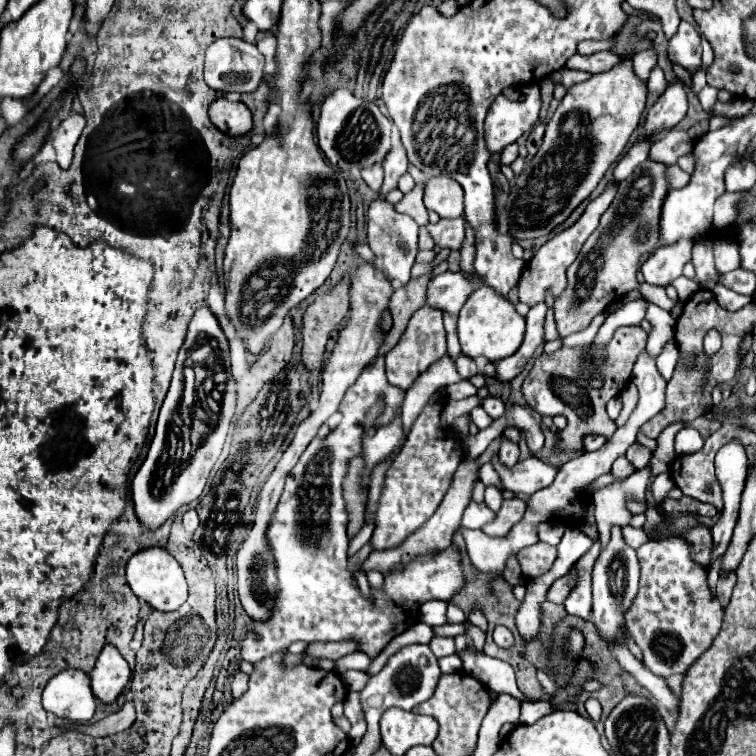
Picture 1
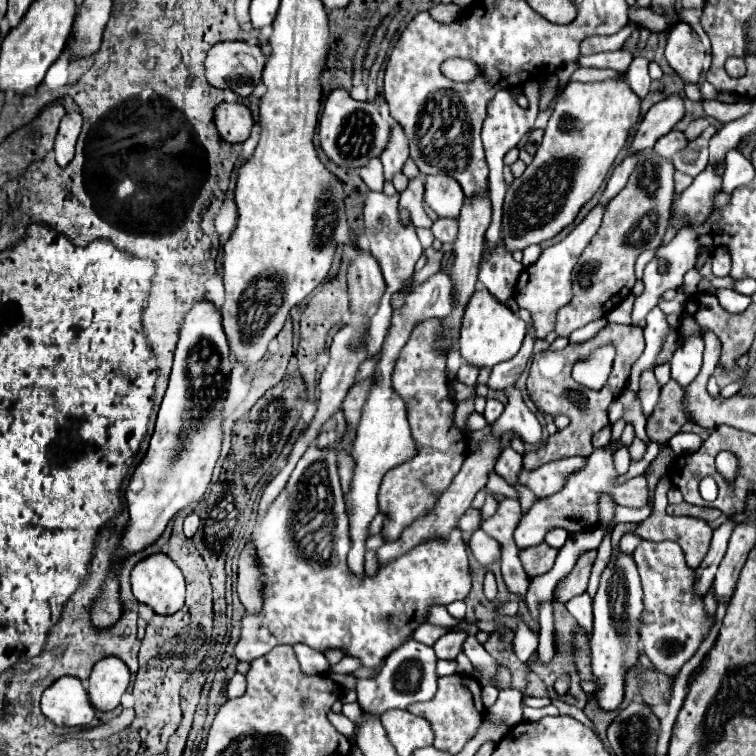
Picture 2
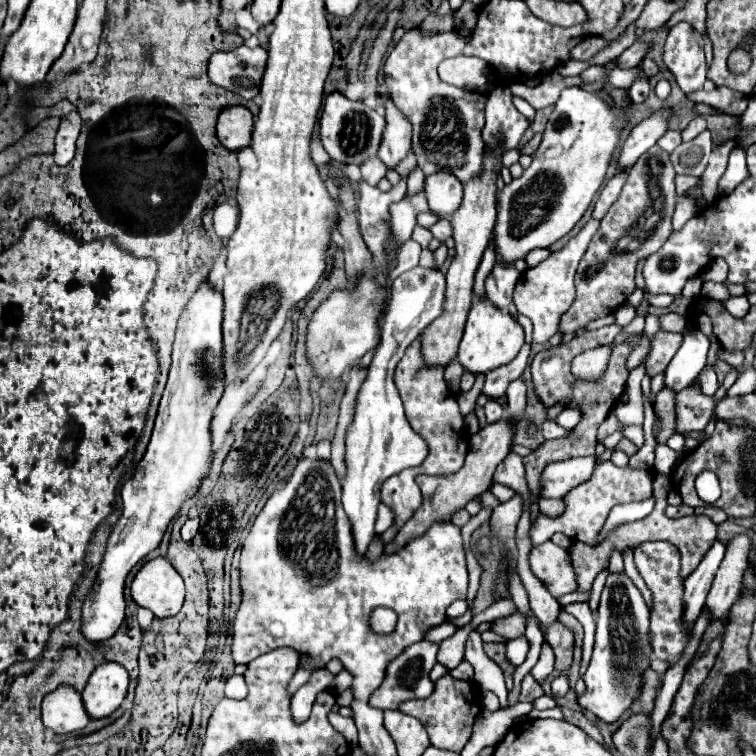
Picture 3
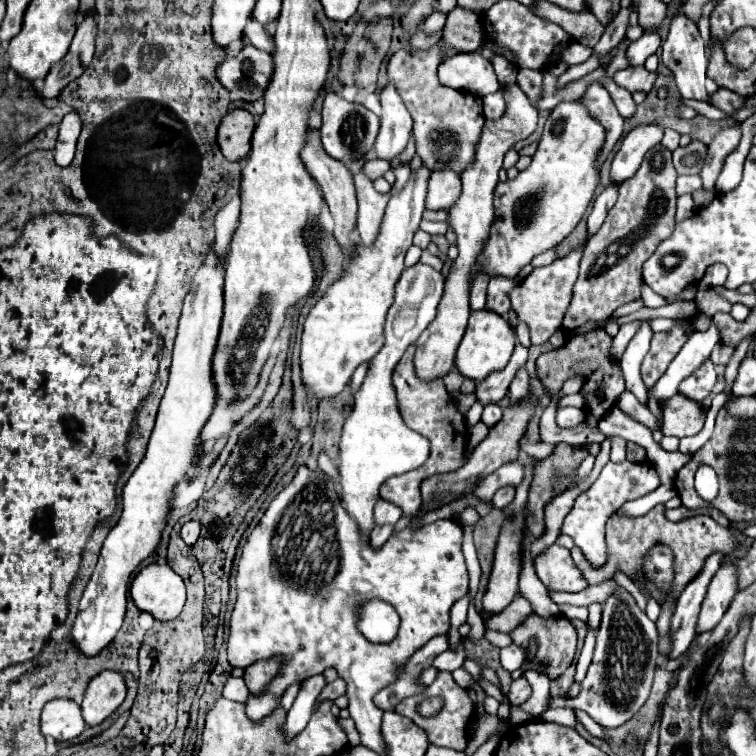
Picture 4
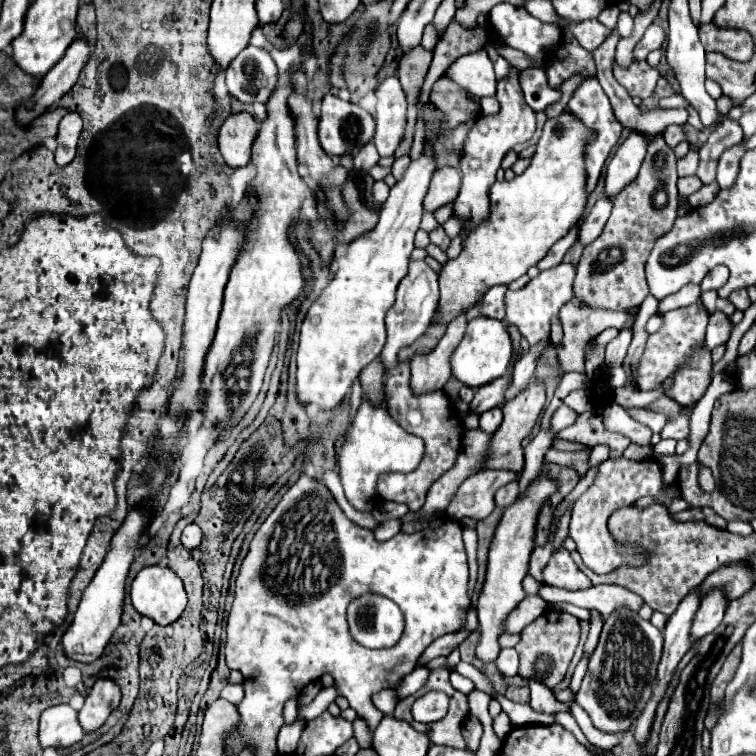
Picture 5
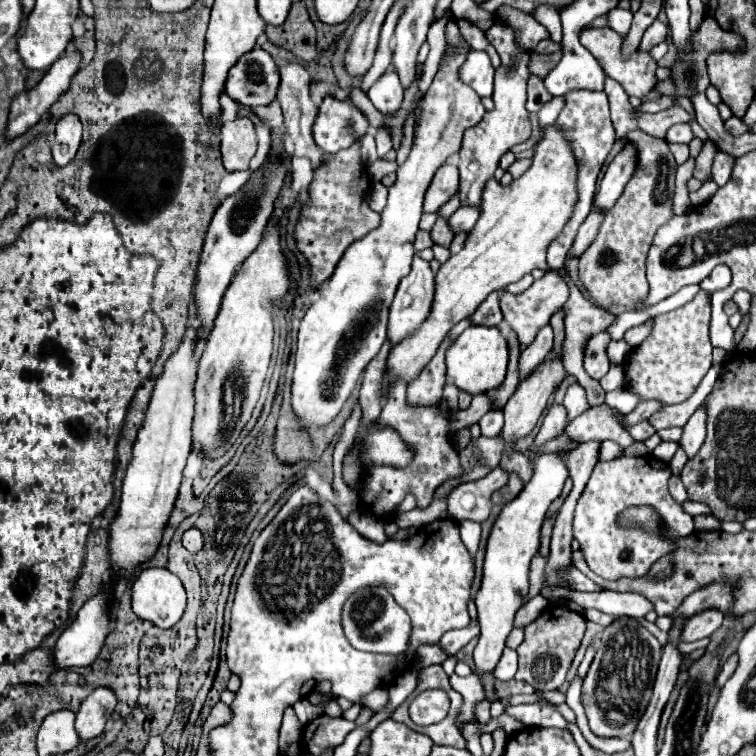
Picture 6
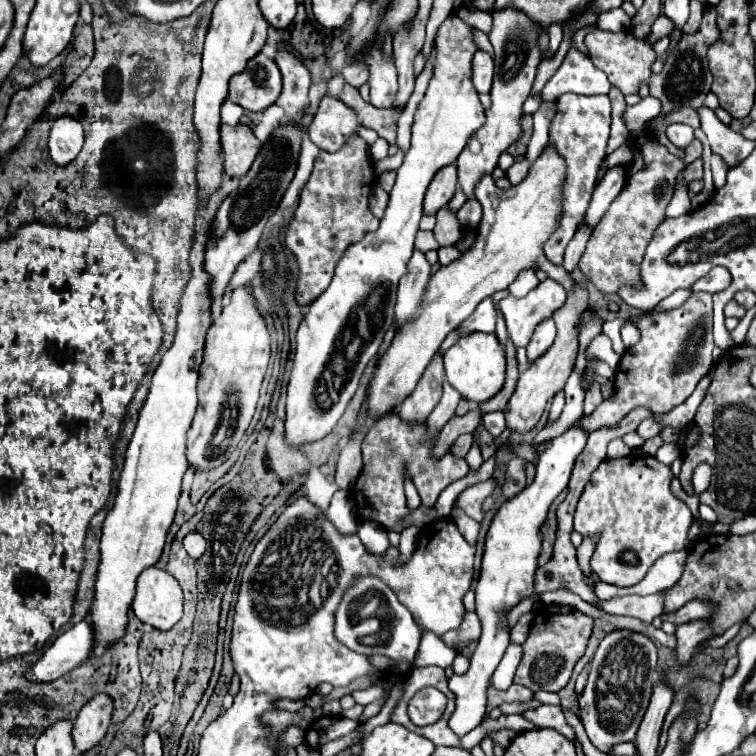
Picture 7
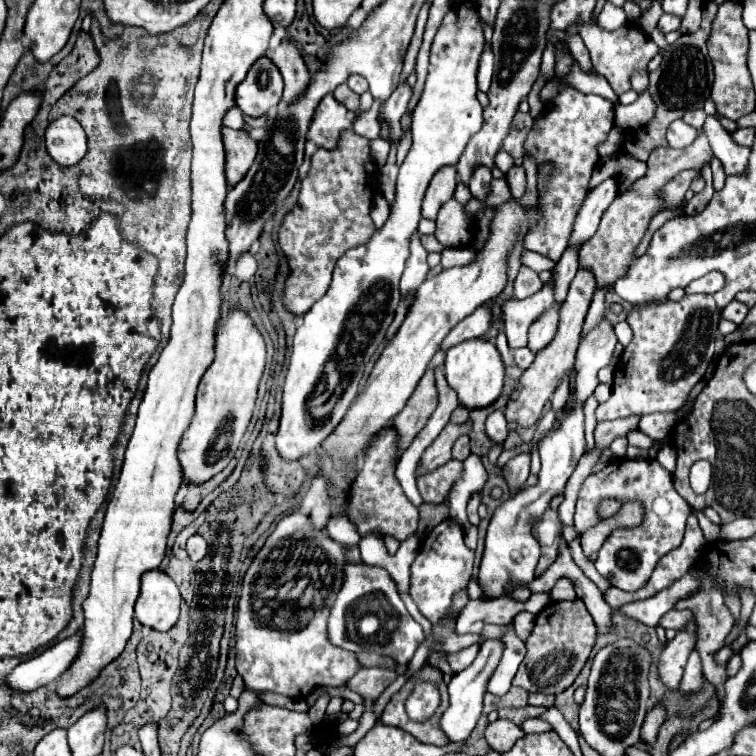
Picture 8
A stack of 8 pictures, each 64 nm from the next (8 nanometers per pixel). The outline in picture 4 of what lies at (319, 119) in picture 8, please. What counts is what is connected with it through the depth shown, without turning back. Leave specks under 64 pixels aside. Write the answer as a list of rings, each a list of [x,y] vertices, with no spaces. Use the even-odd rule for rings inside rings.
[[[330,92],[324,96],[324,106],[322,106],[322,126],[320,126],[320,134],[322,134],[322,146],[324,150],[348,164],[356,158],[360,158],[362,154],[370,152],[374,148],[374,140],[378,136],[378,130],[380,130],[380,120],[376,114],[372,114],[370,110],[366,110],[364,106],[360,104],[352,104],[352,102],[346,102],[344,98],[340,98],[338,94]]]

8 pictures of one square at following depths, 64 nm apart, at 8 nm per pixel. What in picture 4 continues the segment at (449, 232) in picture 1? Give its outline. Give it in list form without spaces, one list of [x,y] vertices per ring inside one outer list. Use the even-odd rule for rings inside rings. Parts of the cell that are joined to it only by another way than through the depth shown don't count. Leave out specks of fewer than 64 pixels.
[[[422,220],[420,230],[428,232],[428,234],[446,234],[446,226],[448,226],[448,222],[428,222],[428,220]]]

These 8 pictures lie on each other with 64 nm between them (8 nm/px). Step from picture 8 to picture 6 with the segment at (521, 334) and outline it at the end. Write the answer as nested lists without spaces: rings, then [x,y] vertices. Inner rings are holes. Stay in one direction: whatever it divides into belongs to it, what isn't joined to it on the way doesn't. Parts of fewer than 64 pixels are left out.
[[[546,272],[542,280],[536,280],[526,292],[522,294],[510,294],[510,292],[502,292],[500,296],[500,310],[504,314],[504,320],[510,324],[510,328],[516,332],[518,342],[522,346],[528,346],[536,332],[540,328],[544,328],[544,324],[548,324],[550,316],[554,312],[558,312],[568,300],[568,284],[564,284],[562,276],[558,272]]]

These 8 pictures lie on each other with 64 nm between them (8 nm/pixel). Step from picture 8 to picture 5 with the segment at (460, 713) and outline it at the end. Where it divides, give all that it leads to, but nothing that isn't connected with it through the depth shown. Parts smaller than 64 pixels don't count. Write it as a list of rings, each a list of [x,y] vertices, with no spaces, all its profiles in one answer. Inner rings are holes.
[[[540,472],[536,480],[526,488],[524,494],[516,498],[512,506],[508,506],[498,522],[498,528],[494,532],[494,538],[490,542],[488,552],[488,568],[486,568],[486,580],[482,586],[482,592],[478,596],[478,622],[480,622],[480,642],[476,646],[476,658],[484,664],[496,662],[500,654],[498,638],[504,634],[504,622],[508,614],[526,598],[526,592],[522,588],[522,580],[528,574],[528,560],[534,544],[536,534],[536,520],[542,510],[542,506],[550,500],[550,496],[556,492],[556,478],[548,476],[546,472]],[[455,670],[450,672],[450,682],[458,692],[462,692],[462,694],[466,694],[466,696],[476,688],[476,686],[474,686],[474,682],[458,674]]]

